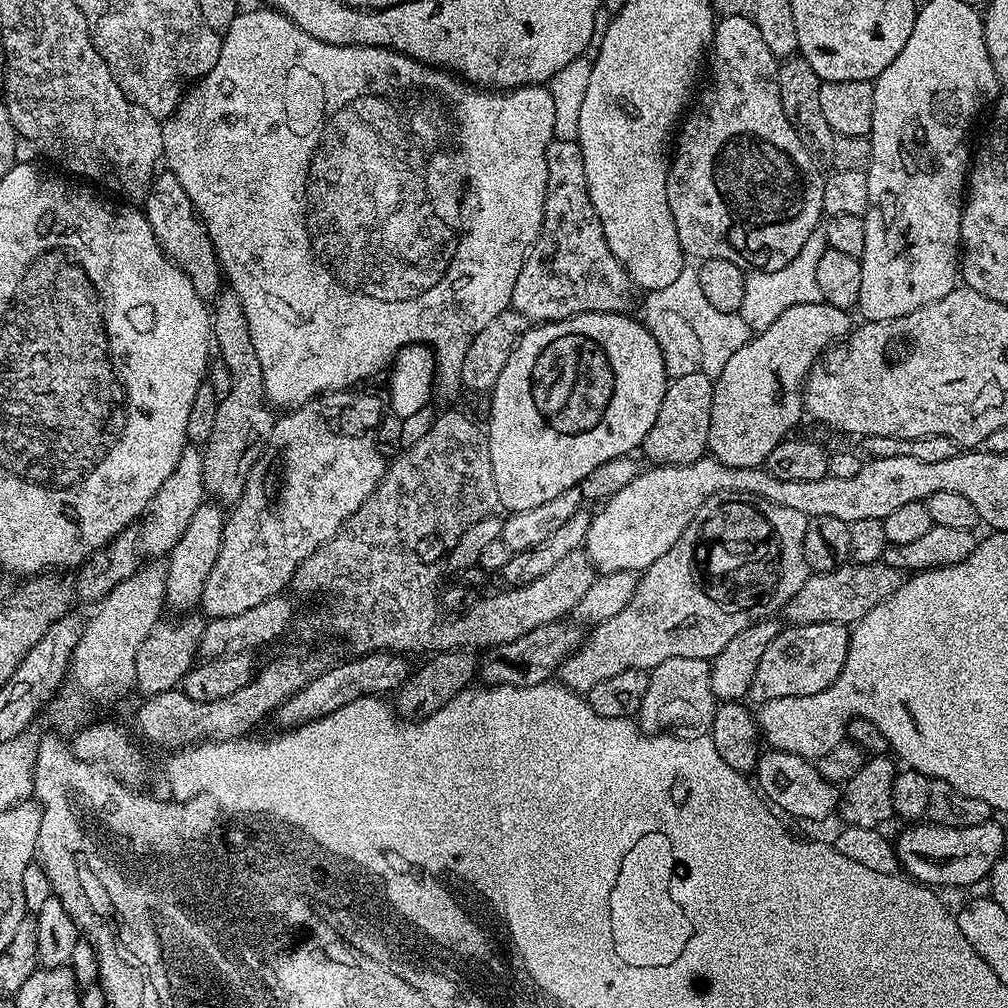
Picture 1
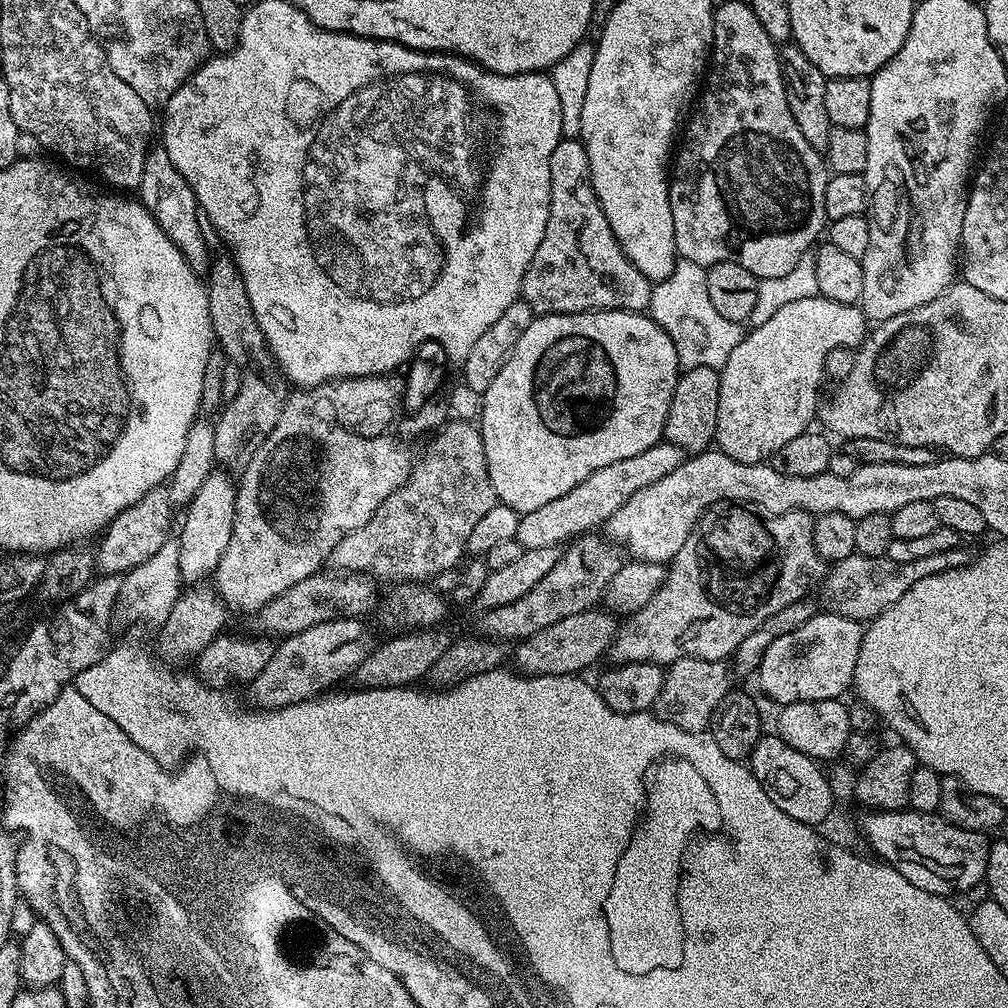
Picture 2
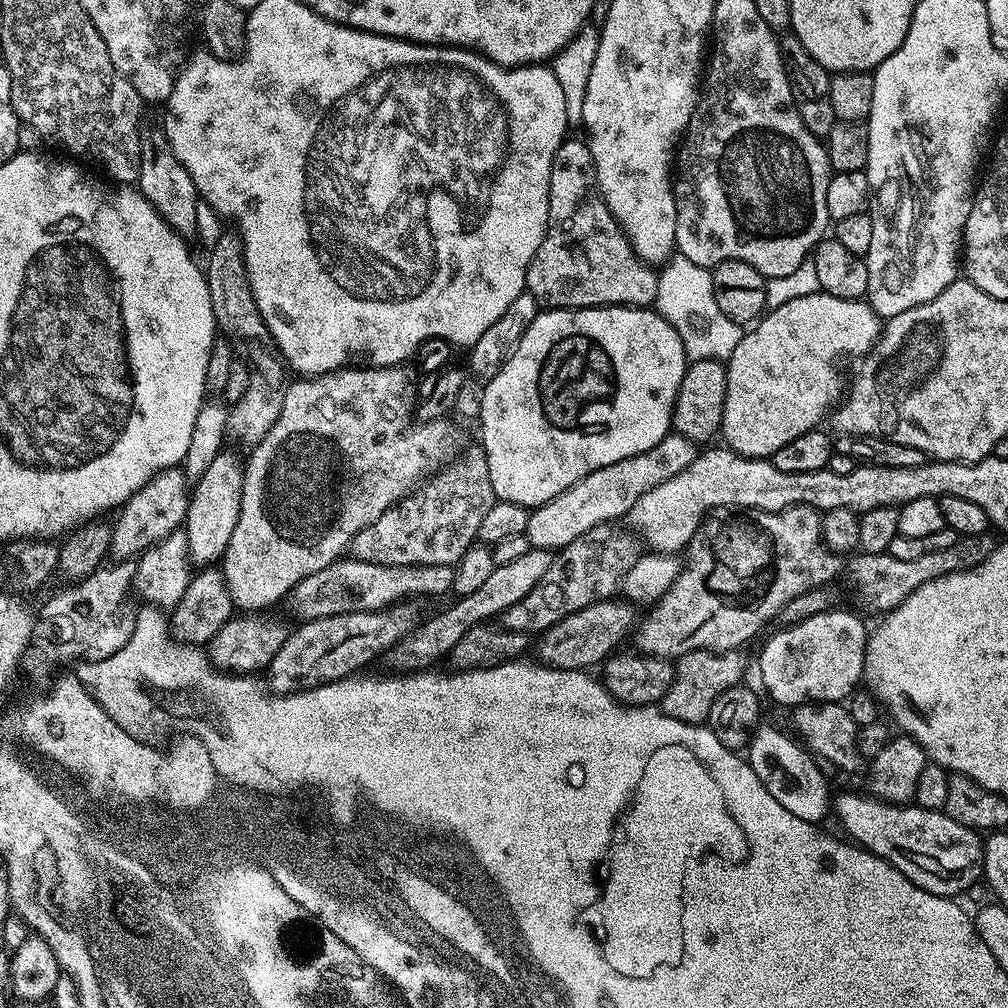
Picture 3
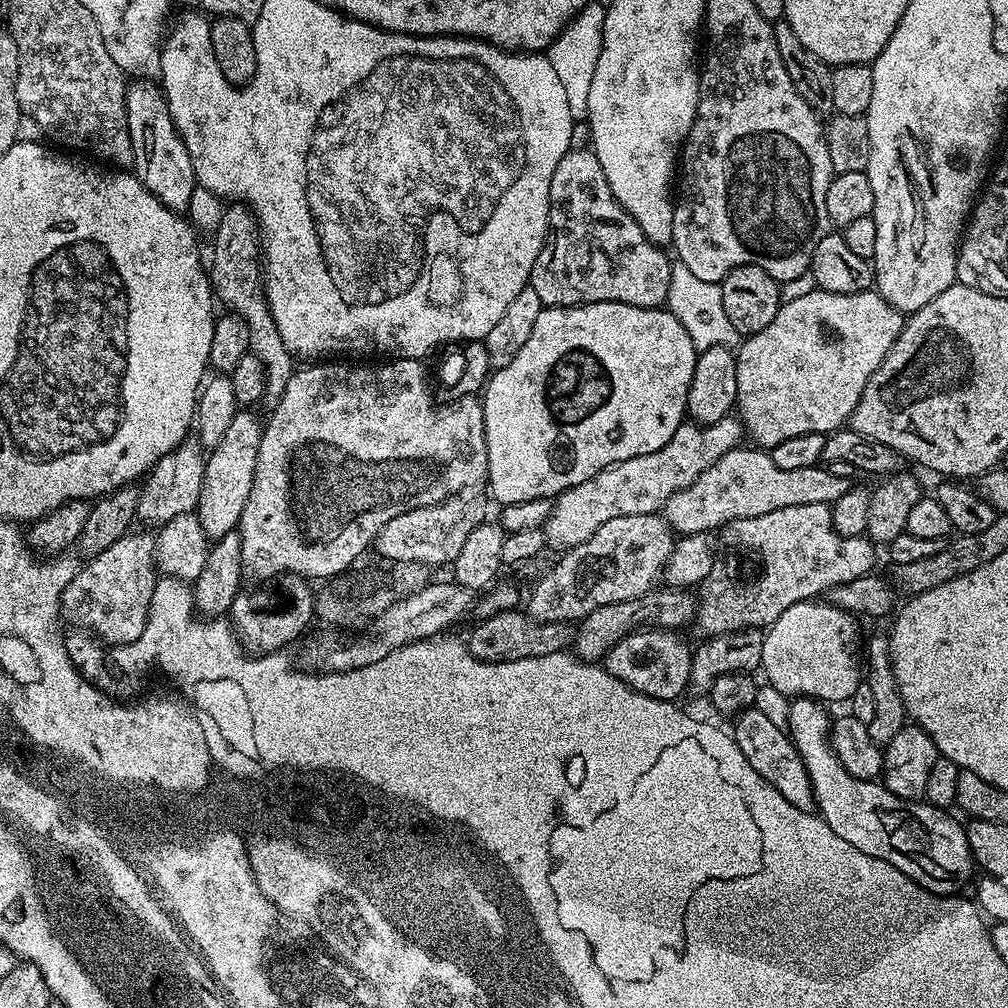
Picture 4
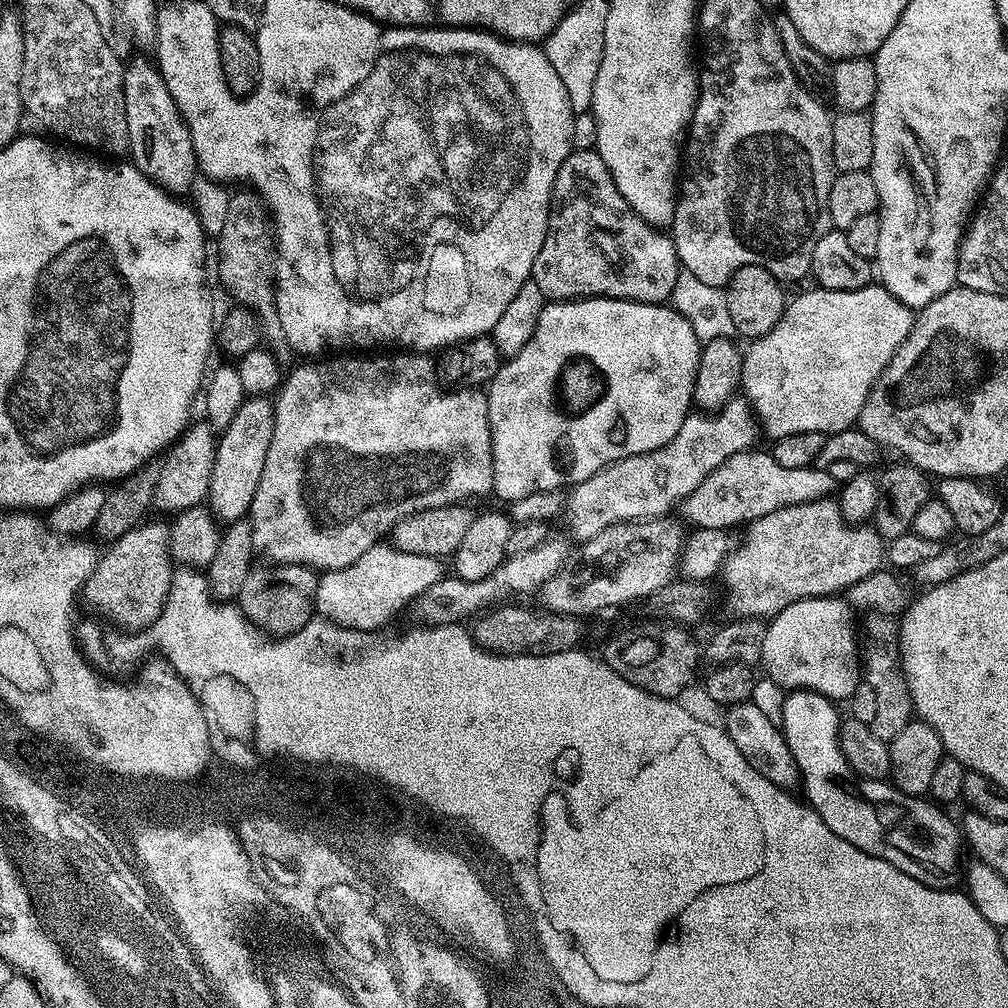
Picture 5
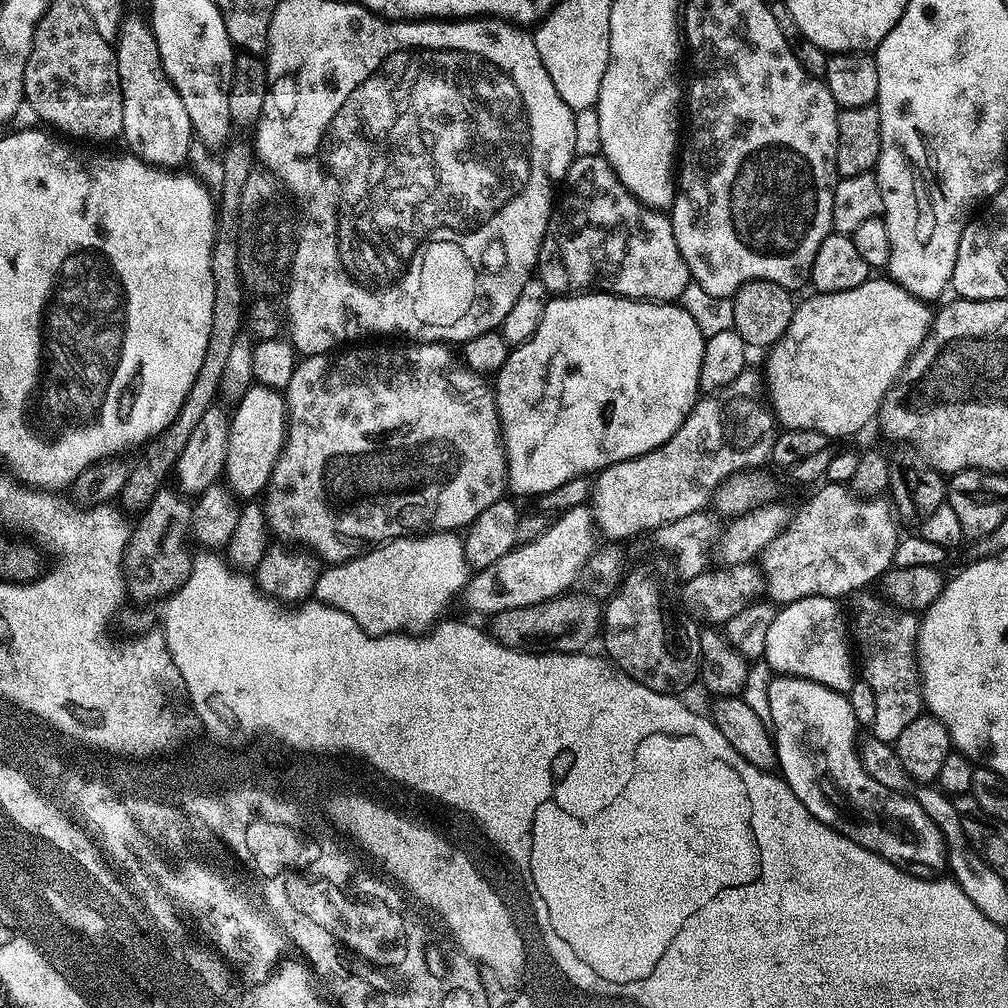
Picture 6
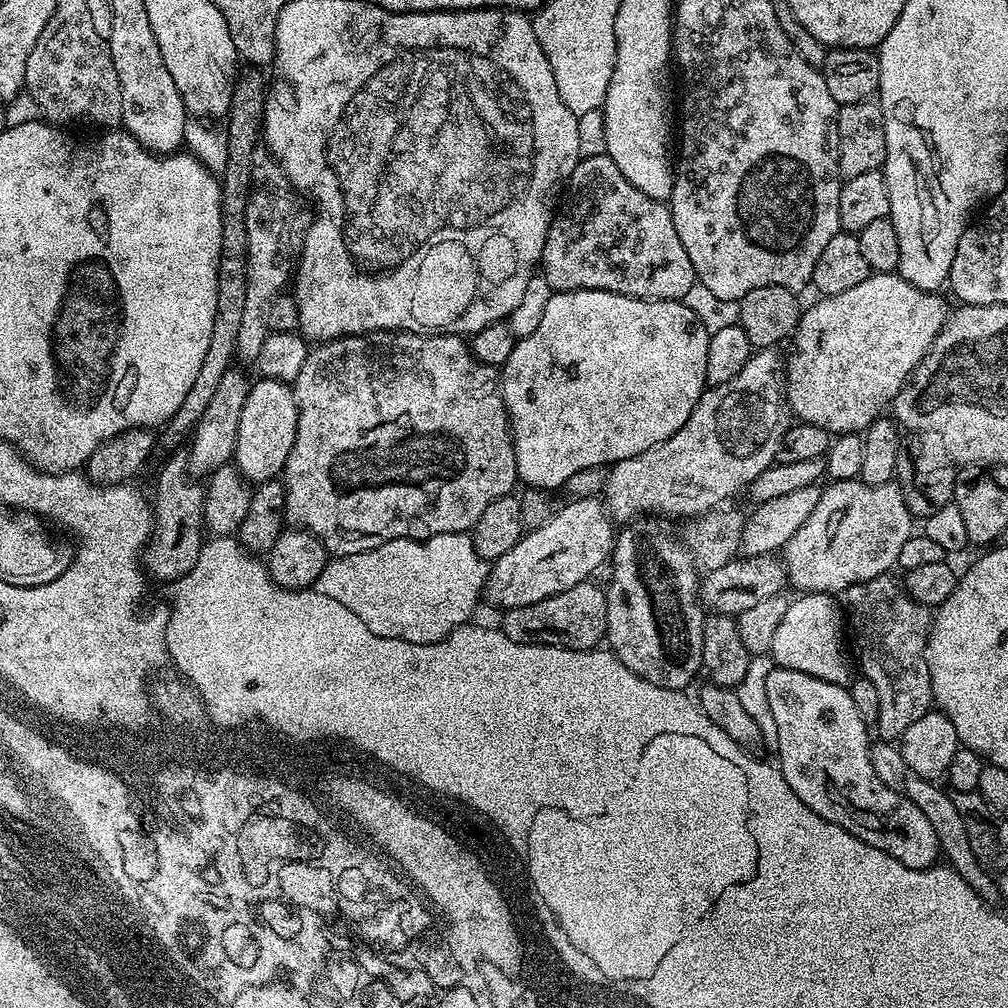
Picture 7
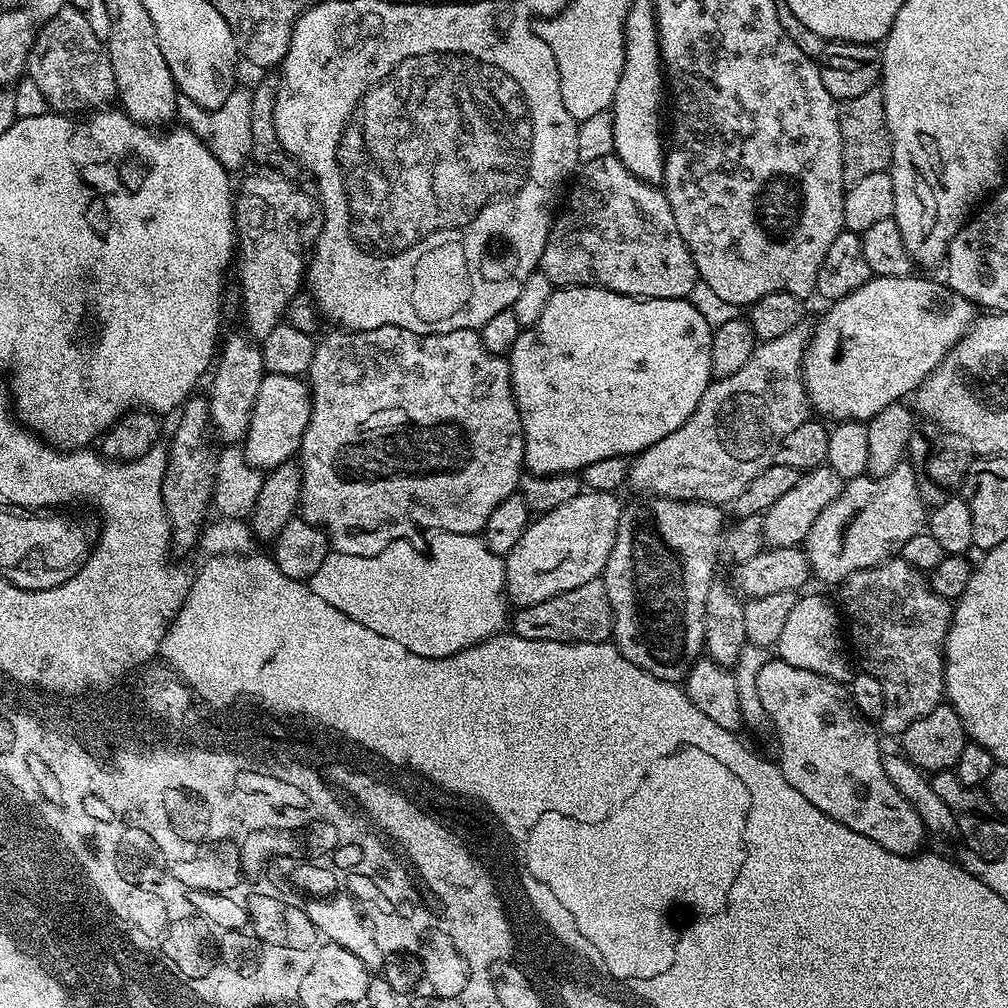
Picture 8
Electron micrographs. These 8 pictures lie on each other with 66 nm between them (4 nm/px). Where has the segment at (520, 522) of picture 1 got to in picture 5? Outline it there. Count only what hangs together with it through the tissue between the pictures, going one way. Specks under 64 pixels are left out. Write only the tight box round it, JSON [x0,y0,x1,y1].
[566,394,761,541]

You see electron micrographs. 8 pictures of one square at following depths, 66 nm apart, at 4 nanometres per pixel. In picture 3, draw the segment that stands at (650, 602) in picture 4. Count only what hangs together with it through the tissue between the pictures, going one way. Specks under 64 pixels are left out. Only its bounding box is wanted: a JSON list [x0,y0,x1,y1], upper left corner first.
[539,598,637,670]

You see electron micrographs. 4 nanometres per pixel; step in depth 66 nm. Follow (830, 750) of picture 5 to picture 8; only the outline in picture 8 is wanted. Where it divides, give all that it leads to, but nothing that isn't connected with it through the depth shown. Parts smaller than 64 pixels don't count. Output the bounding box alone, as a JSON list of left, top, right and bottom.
[758,658,926,856]

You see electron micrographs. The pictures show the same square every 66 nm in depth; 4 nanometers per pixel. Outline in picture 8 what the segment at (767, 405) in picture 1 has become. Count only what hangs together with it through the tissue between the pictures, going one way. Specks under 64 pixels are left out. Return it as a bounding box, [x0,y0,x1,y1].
[804,274,978,422]

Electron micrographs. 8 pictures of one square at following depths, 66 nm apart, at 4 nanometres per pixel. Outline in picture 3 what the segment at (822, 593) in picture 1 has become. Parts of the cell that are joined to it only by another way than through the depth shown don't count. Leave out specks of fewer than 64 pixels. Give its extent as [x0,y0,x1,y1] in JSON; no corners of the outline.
[851,531,998,614]

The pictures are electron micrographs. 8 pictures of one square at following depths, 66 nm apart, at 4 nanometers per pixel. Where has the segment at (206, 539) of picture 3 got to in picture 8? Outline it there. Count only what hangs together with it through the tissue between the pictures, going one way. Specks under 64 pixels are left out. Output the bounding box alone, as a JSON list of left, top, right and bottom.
[242,373,312,470]

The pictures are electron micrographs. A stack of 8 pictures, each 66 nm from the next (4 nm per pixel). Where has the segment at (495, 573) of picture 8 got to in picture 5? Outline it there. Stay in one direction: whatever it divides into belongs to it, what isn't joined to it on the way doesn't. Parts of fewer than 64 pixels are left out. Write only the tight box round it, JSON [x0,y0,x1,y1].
[315,543,442,634]

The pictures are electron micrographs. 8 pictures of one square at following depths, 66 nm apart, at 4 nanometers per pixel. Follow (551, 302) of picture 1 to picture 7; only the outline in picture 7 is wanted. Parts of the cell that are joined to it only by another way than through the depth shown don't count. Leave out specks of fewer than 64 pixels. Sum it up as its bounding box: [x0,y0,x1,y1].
[539,154,698,301]

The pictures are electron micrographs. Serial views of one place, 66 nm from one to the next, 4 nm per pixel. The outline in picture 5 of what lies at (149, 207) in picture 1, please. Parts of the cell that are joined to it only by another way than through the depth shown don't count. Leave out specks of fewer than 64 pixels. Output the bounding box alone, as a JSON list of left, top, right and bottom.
[124,55,198,194]

